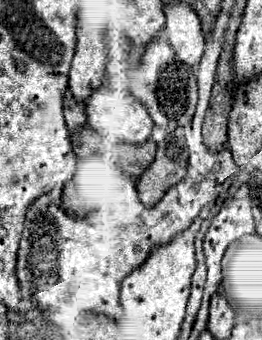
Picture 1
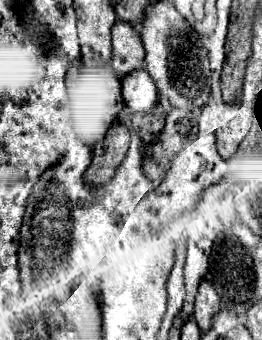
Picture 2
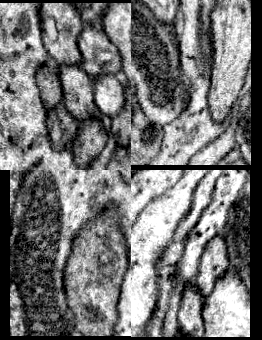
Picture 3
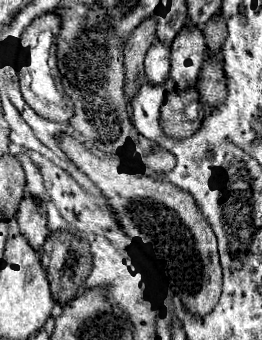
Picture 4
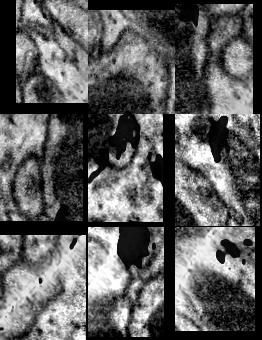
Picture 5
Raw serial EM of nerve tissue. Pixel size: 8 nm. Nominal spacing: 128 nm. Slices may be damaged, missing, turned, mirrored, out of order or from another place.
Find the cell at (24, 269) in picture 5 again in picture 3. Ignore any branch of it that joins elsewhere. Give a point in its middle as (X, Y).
(77, 87)

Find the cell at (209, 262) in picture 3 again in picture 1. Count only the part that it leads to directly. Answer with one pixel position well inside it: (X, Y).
(221, 320)

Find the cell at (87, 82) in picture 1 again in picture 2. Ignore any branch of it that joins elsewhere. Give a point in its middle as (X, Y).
(94, 33)

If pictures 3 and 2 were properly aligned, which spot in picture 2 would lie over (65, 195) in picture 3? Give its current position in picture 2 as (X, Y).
(76, 181)

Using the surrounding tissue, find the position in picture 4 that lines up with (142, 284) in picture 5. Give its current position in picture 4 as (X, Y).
(61, 294)

